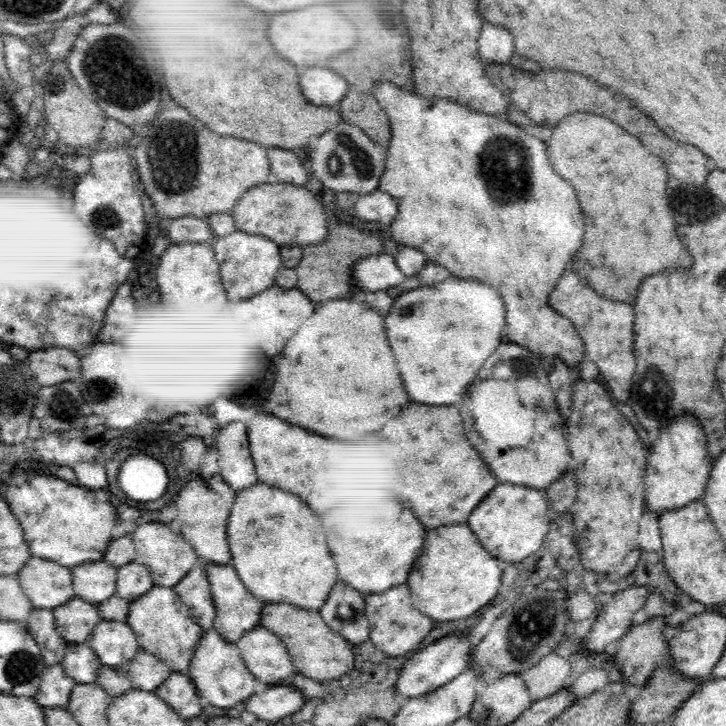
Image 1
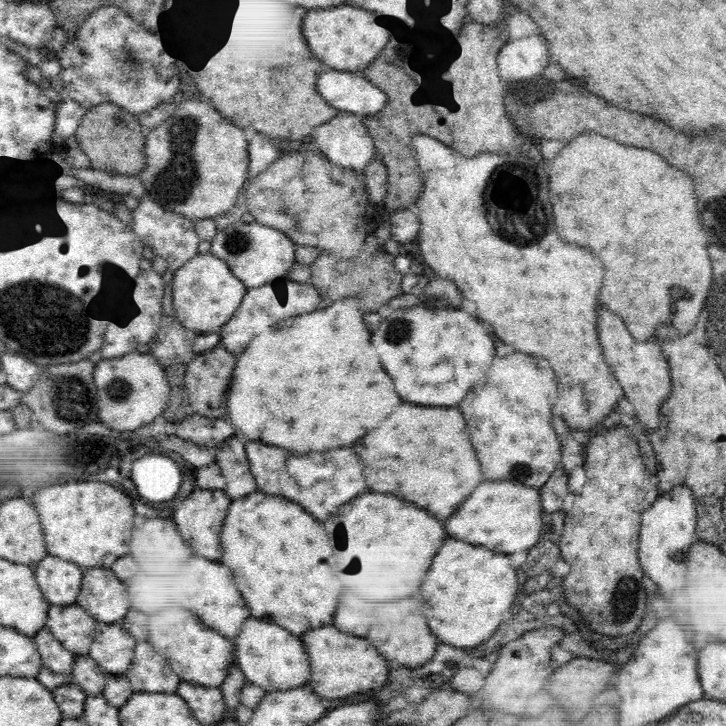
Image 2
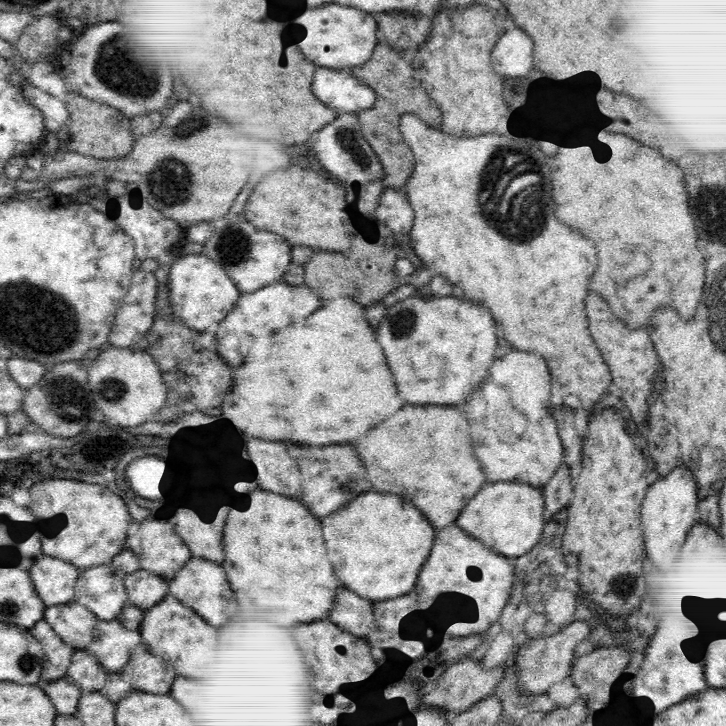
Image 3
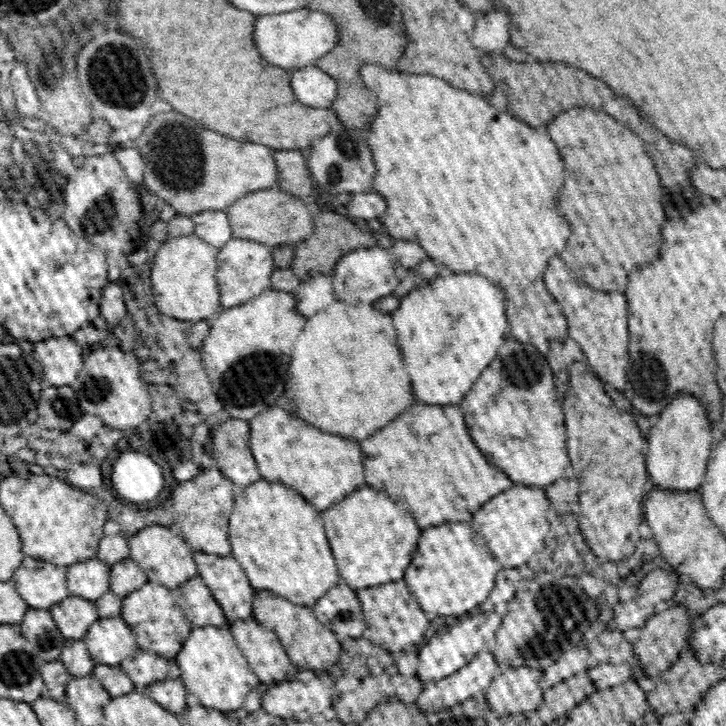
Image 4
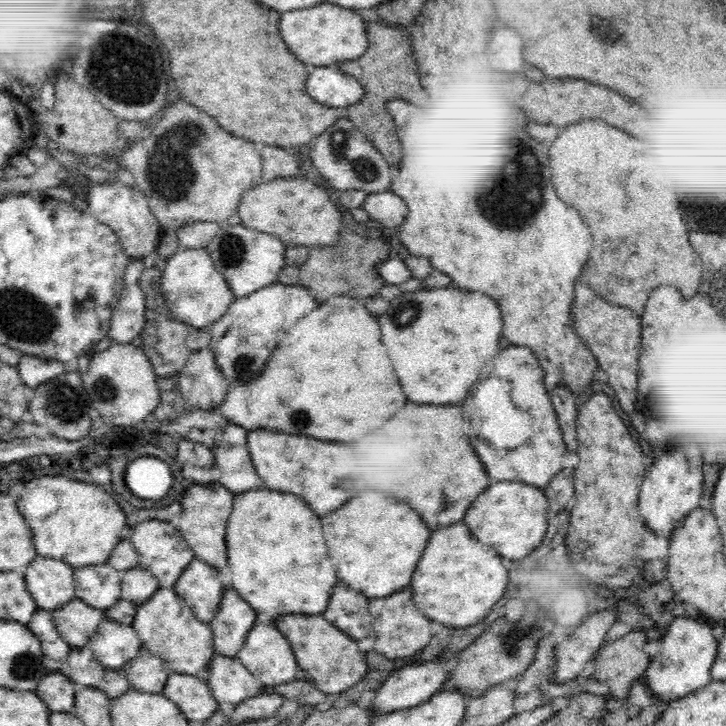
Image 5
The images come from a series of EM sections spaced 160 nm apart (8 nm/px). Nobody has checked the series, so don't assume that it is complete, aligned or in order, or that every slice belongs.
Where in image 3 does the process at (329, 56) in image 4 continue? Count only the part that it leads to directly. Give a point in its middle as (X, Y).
(394, 82)

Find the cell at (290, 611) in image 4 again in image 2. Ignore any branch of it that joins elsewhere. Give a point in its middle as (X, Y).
(342, 666)

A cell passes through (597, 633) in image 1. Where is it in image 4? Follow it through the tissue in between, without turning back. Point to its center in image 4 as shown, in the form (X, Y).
(660, 585)

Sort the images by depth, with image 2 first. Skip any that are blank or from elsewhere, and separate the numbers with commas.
2, 3, 5, 1, 4

